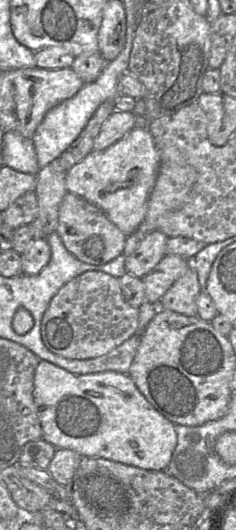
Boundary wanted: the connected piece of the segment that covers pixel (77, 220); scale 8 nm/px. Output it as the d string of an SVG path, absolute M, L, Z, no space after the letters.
M71 192L66 193L60 205L56 232L72 255L92 265L106 264L123 254L128 237L101 209Z

